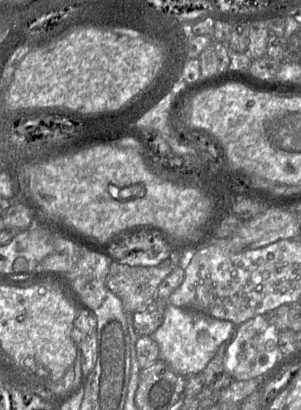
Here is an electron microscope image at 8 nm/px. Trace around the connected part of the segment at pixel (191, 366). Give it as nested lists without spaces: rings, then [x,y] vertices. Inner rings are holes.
[[[168,303],[165,312],[164,312],[164,320],[161,326],[152,334],[152,335],[142,335],[142,336],[151,336],[158,344],[160,349],[160,358],[163,359],[168,366],[178,375],[181,375],[183,377],[192,375],[192,374],[201,374],[203,370],[206,368],[209,361],[214,357],[214,355],[217,352],[218,347],[223,344],[224,342],[227,342],[231,339],[233,336],[234,331],[236,330],[236,326],[234,323],[228,320],[218,319],[212,316],[209,316],[207,314],[194,311],[194,310],[187,310],[183,308],[176,307],[170,303]]]

